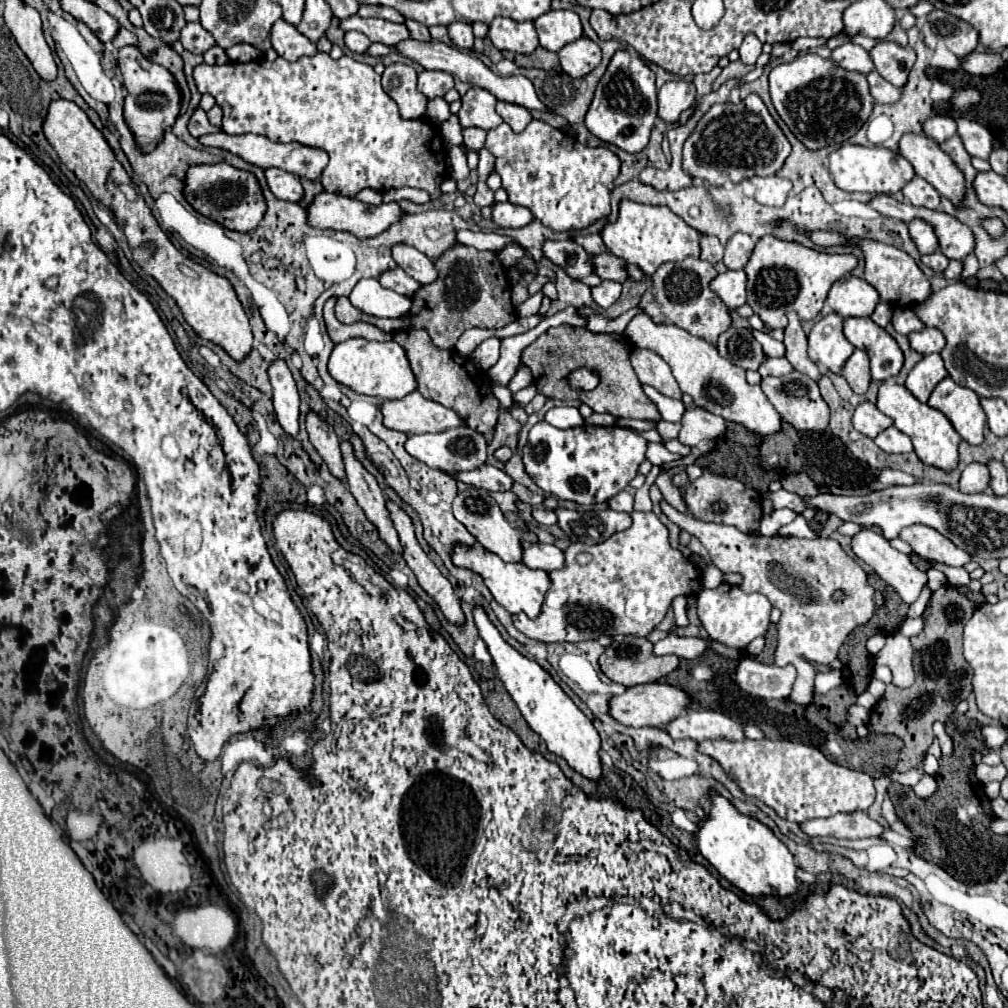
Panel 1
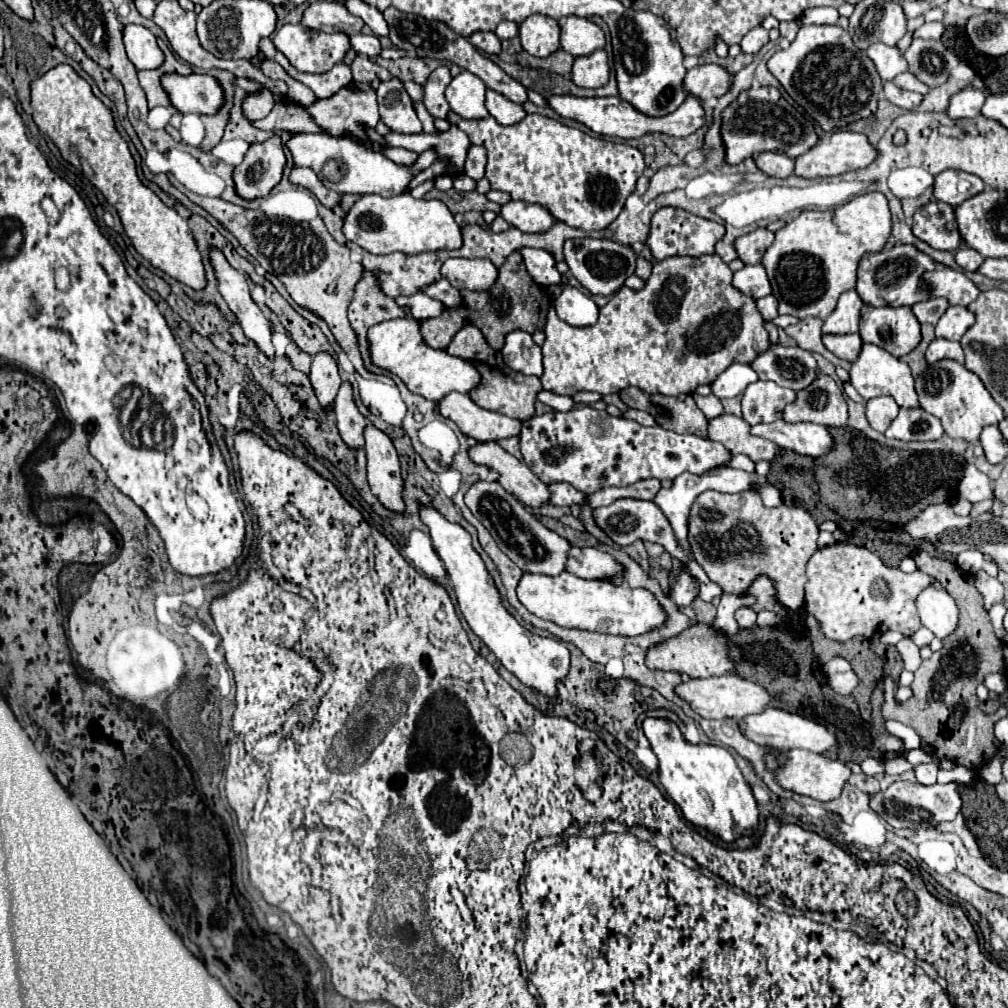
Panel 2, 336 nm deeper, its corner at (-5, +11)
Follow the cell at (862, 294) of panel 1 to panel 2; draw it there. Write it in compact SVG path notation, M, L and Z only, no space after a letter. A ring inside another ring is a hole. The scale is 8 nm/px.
M898 244L882 252L864 254L858 266L856 292L870 306L914 306L916 302L930 300L928 284L922 280L924 272L934 270L936 262L912 244Z

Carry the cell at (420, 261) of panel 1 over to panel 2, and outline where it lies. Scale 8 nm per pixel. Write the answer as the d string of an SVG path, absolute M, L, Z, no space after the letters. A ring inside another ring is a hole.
M450 258L442 266L442 276L458 290L488 292L498 278L498 268L480 258Z

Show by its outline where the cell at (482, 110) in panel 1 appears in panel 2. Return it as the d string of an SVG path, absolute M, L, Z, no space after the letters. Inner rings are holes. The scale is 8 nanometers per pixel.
M462 70L446 88L446 100L450 110L462 118L488 118L488 110L484 106L486 86L468 70Z

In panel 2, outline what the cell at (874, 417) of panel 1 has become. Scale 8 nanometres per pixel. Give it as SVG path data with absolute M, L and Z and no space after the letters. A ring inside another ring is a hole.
M878 396L868 400L866 404L866 418L870 422L870 426L878 432L884 432L890 422L896 418L900 406L896 404L896 400L892 396Z

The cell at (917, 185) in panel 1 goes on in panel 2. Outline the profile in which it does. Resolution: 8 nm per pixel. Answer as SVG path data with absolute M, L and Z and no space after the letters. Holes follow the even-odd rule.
M944 170L936 176L934 196L946 204L958 206L960 202L980 194L984 188L984 182L974 174L962 170Z

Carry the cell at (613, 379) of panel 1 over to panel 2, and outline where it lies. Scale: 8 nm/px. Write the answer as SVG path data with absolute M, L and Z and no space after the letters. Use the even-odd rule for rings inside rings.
M628 388L620 392L620 398L630 408L652 414L654 420L666 430L708 438L708 420L692 396L688 396L688 400L678 400L672 396L644 394L642 390Z

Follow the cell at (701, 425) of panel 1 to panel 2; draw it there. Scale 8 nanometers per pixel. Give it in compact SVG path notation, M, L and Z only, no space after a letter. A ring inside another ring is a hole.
M724 414L710 420L708 436L710 440L720 442L728 450L732 450L732 454L746 454L754 462L772 462L780 452L780 448L774 442L752 436L750 424L744 422L744 418L736 418L732 414Z

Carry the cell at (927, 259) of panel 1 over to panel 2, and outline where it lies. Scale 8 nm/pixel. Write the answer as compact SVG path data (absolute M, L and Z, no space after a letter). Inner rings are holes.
M960 248L956 252L956 262L970 272L976 272L980 268L980 264L984 262L984 256L980 256L974 248Z

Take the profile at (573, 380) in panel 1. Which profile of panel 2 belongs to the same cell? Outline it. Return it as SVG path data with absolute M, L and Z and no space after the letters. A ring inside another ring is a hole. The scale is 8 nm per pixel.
M718 254L700 258L674 256L656 262L646 286L642 290L632 290L626 286L620 288L612 300L600 308L600 316L594 326L568 326L556 316L554 306L550 306L544 334L542 386L544 390L560 396L574 396L584 390L618 394L630 386L640 388L646 394L692 394L700 384L712 384L718 374L734 362L752 364L754 358L766 352L770 346L764 318L756 308L756 300L732 286L732 270Z

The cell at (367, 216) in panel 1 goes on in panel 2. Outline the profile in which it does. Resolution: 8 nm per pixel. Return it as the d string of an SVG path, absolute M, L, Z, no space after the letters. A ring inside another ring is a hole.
M364 194L344 220L344 236L372 254L422 254L462 248L462 226L440 200L416 200L410 194L382 198Z

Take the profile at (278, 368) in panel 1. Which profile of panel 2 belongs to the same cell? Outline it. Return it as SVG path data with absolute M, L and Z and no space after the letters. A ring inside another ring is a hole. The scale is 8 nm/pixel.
M214 246L210 248L208 258L210 258L210 266L218 280L218 290L224 296L224 300L228 302L230 310L236 314L246 338L256 342L260 346L260 350L264 350L264 354L268 354L268 358L274 358L274 346L270 342L270 338L272 338L270 322L262 314L262 310L252 302L248 280L246 280L244 272L232 268L228 264L226 256Z

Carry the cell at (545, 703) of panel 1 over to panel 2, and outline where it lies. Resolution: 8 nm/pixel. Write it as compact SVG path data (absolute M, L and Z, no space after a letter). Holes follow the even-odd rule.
M424 504L420 506L418 512L420 512L420 520L428 526L432 546L448 572L448 578L456 592L458 608L462 616L466 618L470 630L496 654L502 666L508 672L512 672L522 684L546 696L554 696L556 682L566 676L568 666L570 666L568 648L554 638L542 638L538 634L532 634L504 608L500 592L492 576L488 574L480 554L472 546L472 536L460 524L448 522L436 508L430 508Z

